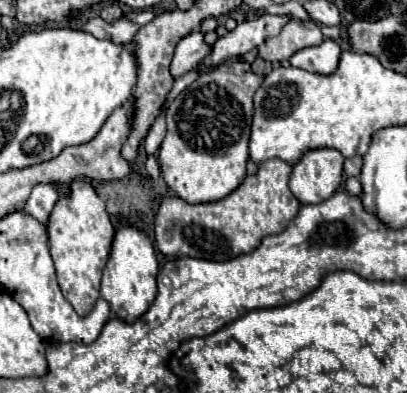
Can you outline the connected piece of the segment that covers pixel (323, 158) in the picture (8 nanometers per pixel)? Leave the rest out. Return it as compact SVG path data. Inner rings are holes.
M336 149L308 151L300 163L292 167L290 191L302 205L322 203L342 185L344 155Z

